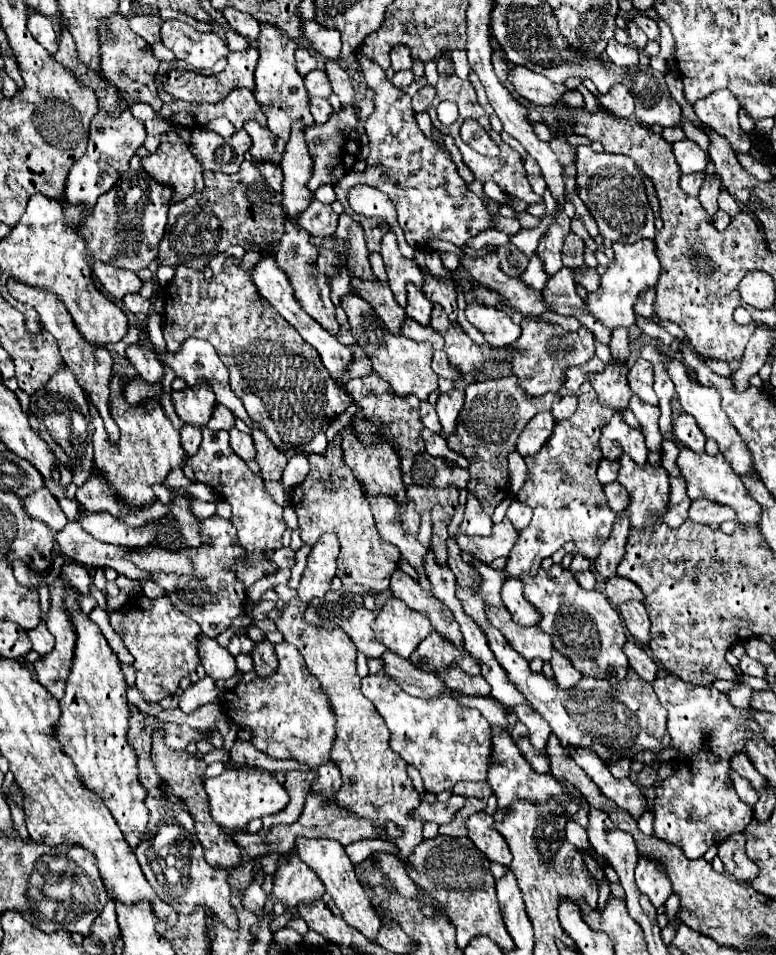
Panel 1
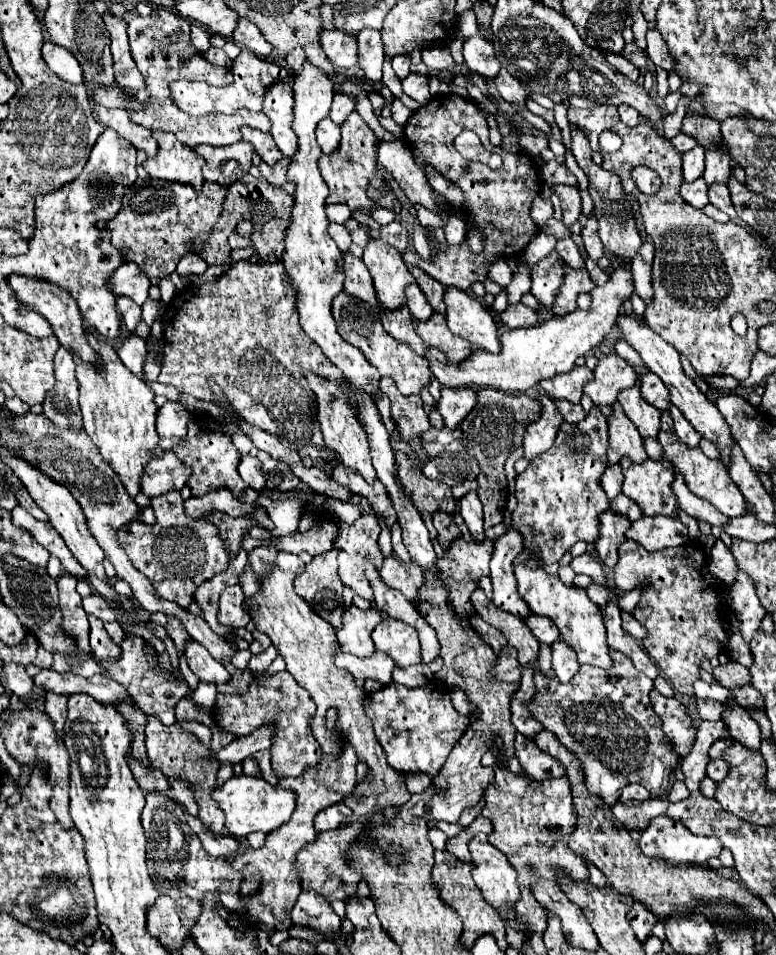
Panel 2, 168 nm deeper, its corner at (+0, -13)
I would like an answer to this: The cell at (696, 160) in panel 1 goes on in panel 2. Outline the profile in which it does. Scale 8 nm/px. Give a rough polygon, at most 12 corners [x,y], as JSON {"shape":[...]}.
{"shape":[[703,147],[683,155],[683,177],[695,181],[705,171]]}

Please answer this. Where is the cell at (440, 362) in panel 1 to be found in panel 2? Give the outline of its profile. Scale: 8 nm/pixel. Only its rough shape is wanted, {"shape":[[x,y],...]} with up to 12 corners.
{"shape":[[615,269],[587,311],[507,329],[499,353],[451,363],[427,347],[443,387],[525,393],[569,373],[613,329],[633,291]]}

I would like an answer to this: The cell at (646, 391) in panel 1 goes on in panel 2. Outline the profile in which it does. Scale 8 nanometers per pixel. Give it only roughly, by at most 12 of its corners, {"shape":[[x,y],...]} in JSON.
{"shape":[[657,375],[641,377],[643,397],[661,411],[671,404],[669,389]]}

